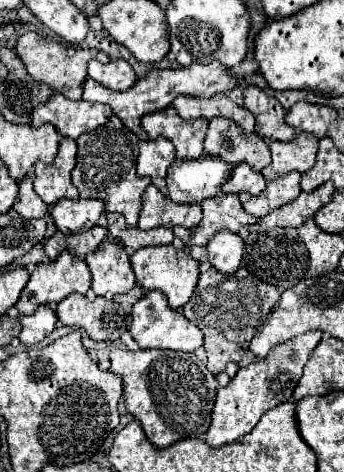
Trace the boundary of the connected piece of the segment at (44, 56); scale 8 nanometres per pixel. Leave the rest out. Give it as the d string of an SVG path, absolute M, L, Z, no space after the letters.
M26 33L20 37L16 45L16 55L26 65L32 79L40 83L48 83L54 91L62 93L68 99L82 99L82 83L86 81L86 65L90 59L110 61L110 57L98 49L82 49L82 47L68 47L56 41L48 41L38 33Z

